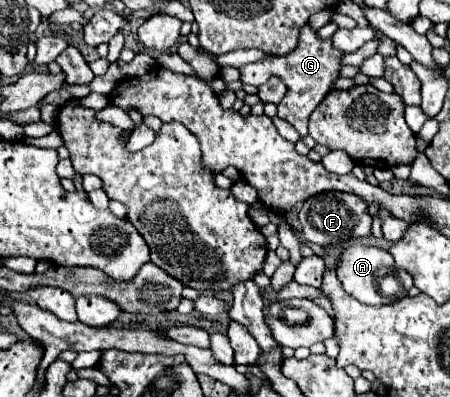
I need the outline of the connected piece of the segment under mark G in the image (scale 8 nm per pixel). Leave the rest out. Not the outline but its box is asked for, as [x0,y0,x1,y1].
[240,25,340,135]

